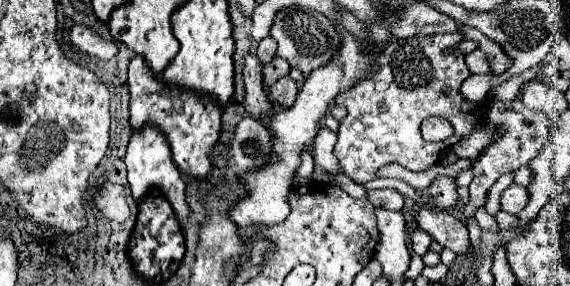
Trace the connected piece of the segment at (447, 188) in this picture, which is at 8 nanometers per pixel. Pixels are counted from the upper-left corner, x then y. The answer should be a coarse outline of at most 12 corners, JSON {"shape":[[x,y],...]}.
{"shape":[[438,176],[419,193],[443,211],[459,199],[455,179]]}

